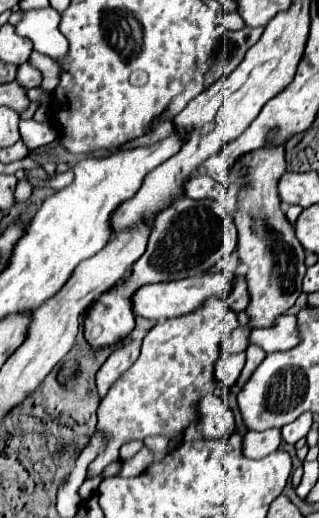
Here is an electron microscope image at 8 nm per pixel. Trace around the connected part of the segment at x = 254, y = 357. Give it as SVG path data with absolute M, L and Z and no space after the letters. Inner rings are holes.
M250 344L248 346L248 350L246 350L246 356L248 356L248 360L246 360L246 366L244 366L244 370L242 370L242 374L240 374L240 378L238 378L238 386L242 388L244 384L246 384L246 380L254 374L254 370L256 370L256 366L262 362L262 358L266 356L266 352L260 348L260 346L254 346L254 344Z

